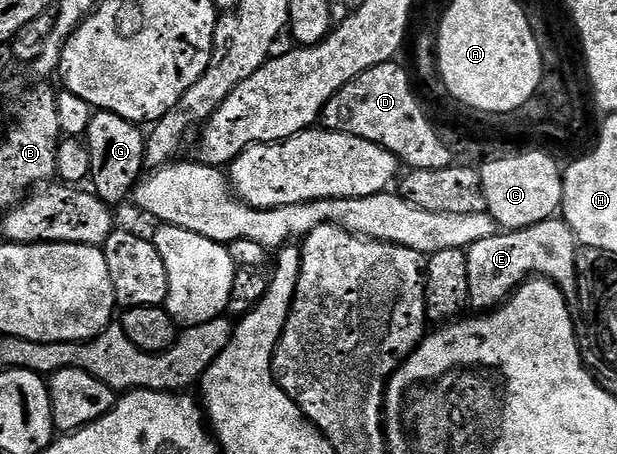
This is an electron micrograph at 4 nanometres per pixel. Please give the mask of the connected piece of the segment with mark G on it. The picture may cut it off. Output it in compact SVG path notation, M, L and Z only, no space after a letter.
M94 110L91 125L83 139L89 144L91 157L89 174L92 190L105 203L118 205L117 203L123 202L124 199L128 200L132 196L133 188L137 186L146 170L146 138L146 132L138 124L119 117L119 113Z

